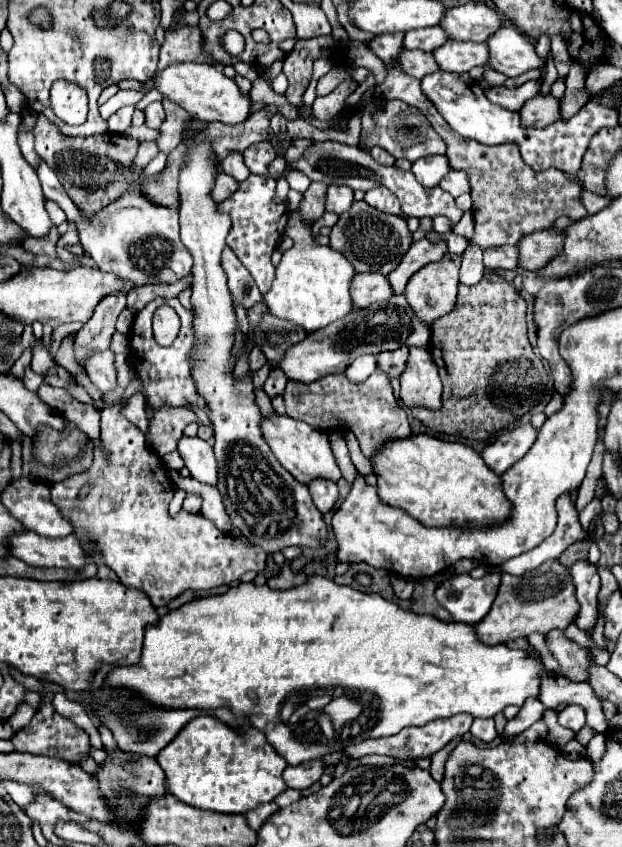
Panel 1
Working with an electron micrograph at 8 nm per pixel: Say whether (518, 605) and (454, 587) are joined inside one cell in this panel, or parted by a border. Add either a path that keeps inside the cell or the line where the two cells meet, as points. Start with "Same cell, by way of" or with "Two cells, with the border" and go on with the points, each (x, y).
Two cells, with the border (475, 625), (483, 620), (491, 611), (497, 597), (502, 573)

